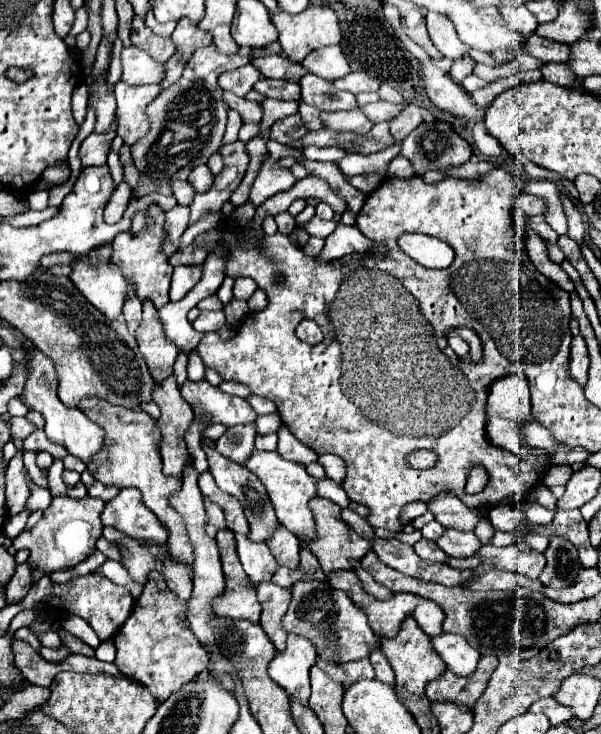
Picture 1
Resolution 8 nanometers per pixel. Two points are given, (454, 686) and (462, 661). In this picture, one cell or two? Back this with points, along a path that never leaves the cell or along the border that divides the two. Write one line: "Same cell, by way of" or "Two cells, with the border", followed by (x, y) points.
Two cells, with the border (448, 668), (453, 673), (455, 673), (456, 676), (466, 677), (467, 675), (470, 675), (471, 673), (475, 672), (479, 659), (482, 656)

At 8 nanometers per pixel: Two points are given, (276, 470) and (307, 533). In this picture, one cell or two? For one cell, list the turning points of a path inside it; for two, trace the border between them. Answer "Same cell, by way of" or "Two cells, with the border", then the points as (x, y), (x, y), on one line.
Same cell, by way of (292, 499)

